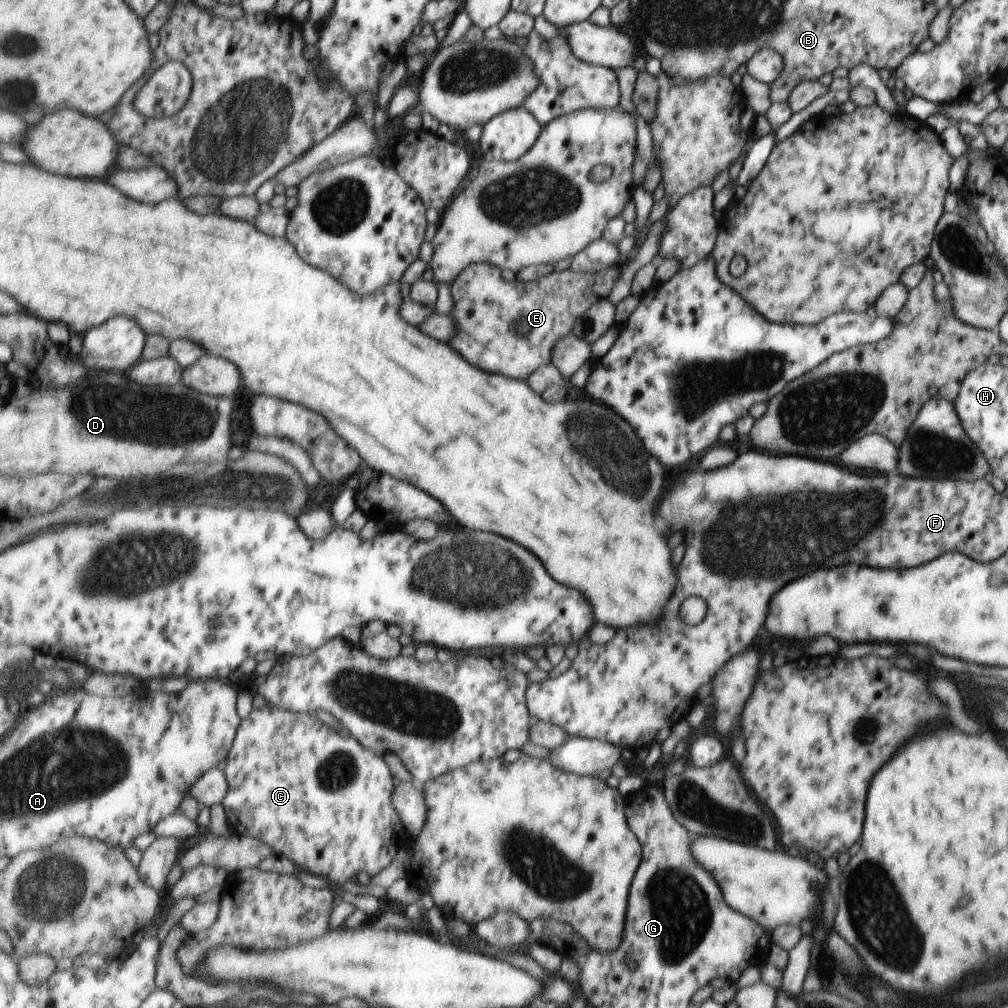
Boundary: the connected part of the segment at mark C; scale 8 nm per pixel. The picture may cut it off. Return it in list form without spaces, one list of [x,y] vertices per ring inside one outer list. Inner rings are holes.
[[[269,704],[262,710],[254,710],[252,716],[243,720],[243,724],[238,732],[237,742],[234,744],[233,751],[230,752],[229,761],[225,771],[230,780],[230,794],[226,796],[223,802],[227,816],[231,821],[236,833],[257,837],[258,840],[274,848],[276,856],[288,856],[293,862],[298,864],[297,868],[314,875],[324,877],[332,883],[346,884],[346,882],[356,882],[360,871],[364,871],[372,877],[380,874],[384,868],[390,866],[400,850],[407,847],[413,847],[415,844],[414,837],[409,833],[404,818],[400,816],[398,808],[394,806],[394,790],[396,790],[396,780],[394,774],[384,758],[371,749],[366,748],[362,742],[354,738],[347,730],[342,727],[343,733],[334,730],[324,724],[314,713],[298,713],[288,710],[282,710],[278,706]]]

